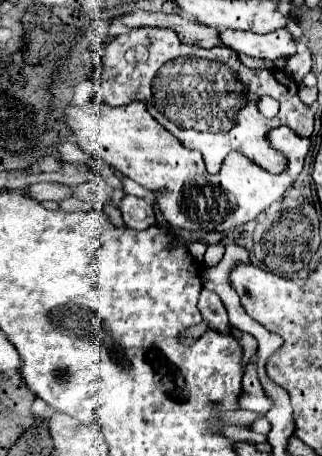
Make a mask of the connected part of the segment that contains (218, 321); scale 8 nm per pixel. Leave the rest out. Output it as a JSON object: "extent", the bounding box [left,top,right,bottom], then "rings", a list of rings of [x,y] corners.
{"extent":[198,289,230,333],"rings":[[[204,289],[200,293],[200,301],[198,307],[202,311],[204,321],[200,323],[200,331],[204,331],[206,327],[214,327],[216,331],[228,331],[230,333],[230,323],[228,323],[228,313],[224,309],[224,303],[220,301],[220,297],[208,289]]]}

